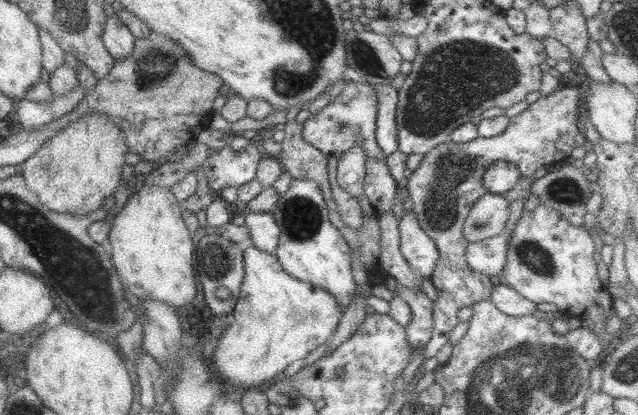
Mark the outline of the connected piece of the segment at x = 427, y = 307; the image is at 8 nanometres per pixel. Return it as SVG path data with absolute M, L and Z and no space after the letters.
M397 286L397 295L409 305L413 314L411 323L404 326L409 344L415 348L424 347L433 332L433 314L437 312L434 301L429 300L422 290L415 292L411 288L401 286Z

